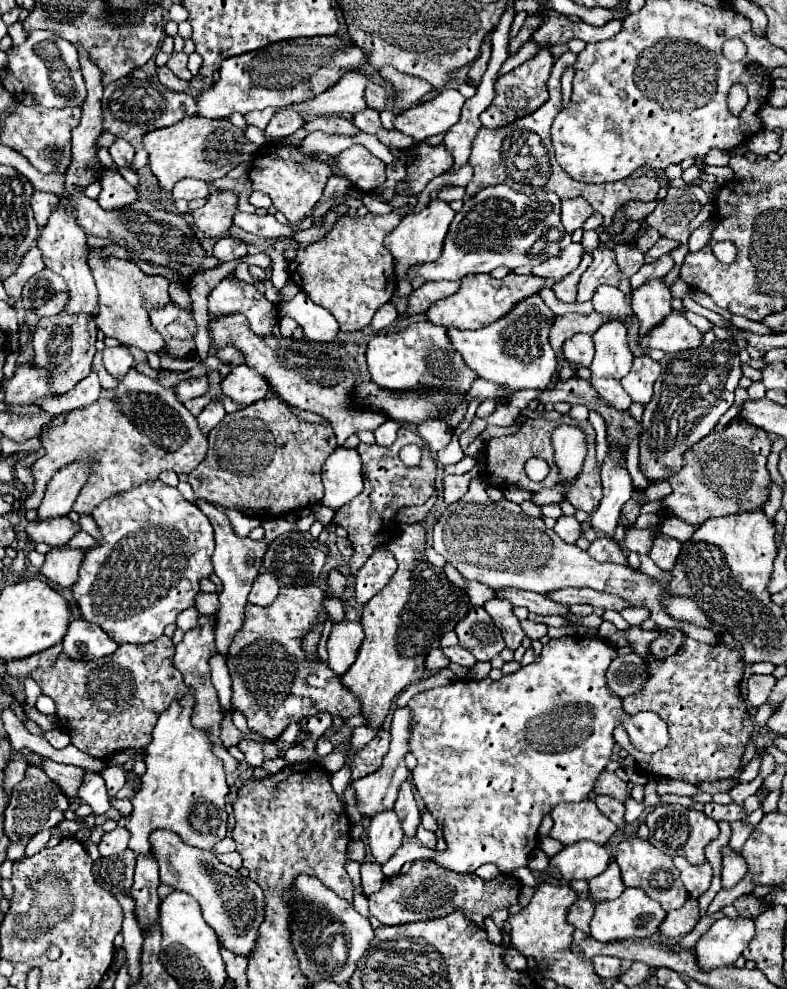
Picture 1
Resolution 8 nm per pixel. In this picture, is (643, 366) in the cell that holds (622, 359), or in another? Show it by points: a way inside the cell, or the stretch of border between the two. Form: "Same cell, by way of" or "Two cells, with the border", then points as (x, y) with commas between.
Two cells, with the border (633, 402), (628, 393), (626, 393), (626, 390), (622, 387), (621, 380), (628, 373), (630, 373), (635, 358)

